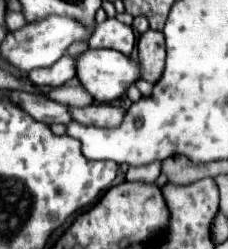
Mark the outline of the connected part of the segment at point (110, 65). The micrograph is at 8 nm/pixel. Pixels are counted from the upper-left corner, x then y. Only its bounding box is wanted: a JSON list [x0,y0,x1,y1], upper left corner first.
[76,49,138,103]

